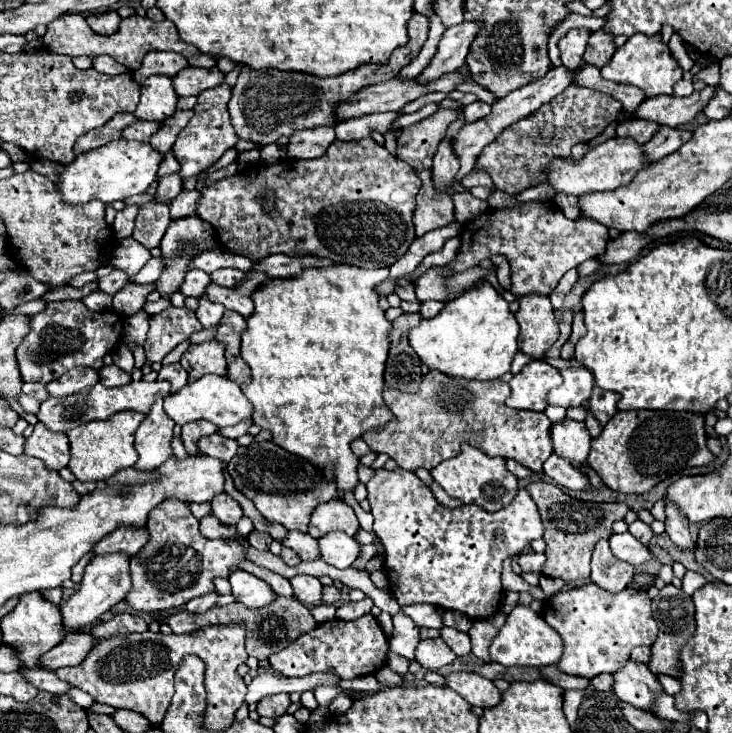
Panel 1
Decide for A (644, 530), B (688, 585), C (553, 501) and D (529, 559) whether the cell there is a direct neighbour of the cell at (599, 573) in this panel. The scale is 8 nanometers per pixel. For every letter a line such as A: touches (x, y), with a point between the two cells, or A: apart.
A: apart
B: apart
C: touches (591, 556)
D: apart

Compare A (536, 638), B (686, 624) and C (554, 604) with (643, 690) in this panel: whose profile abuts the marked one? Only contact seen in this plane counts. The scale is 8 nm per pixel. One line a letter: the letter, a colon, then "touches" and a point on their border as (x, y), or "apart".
A: apart
B: touches (651, 670)
C: touches (622, 666)

